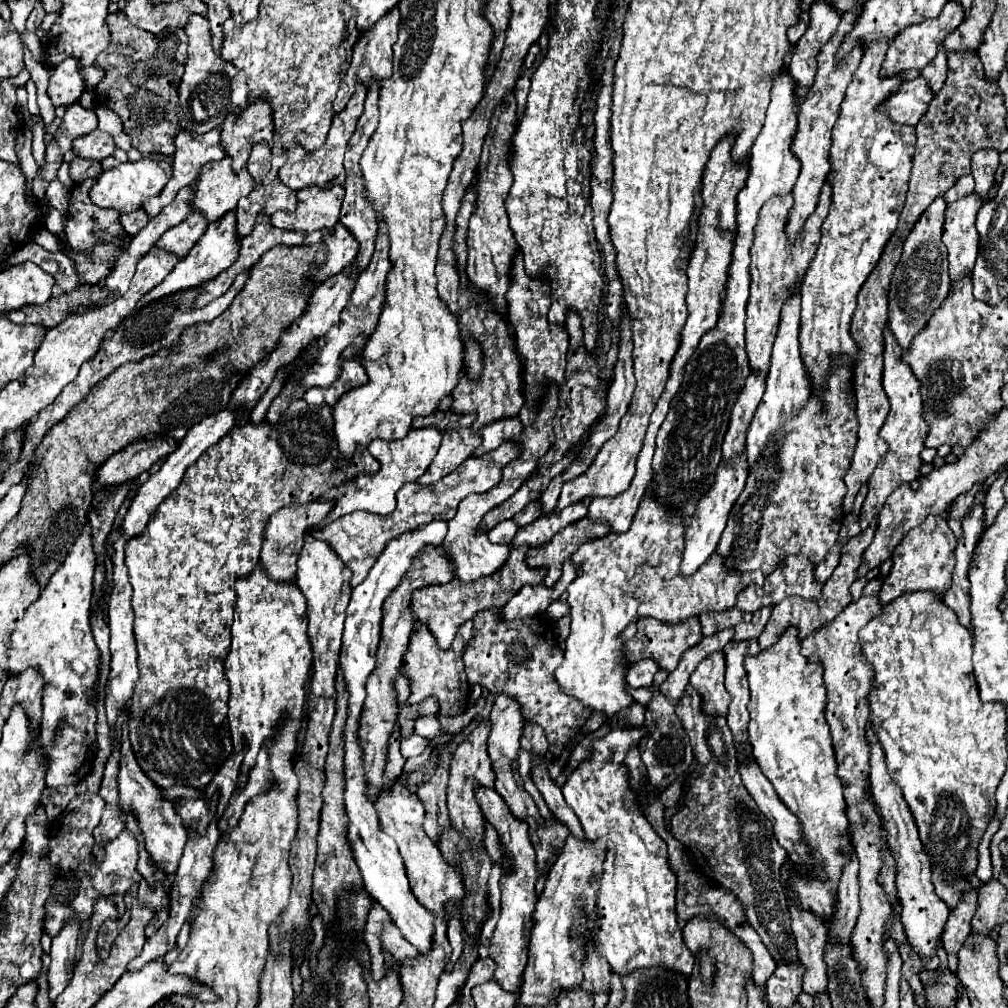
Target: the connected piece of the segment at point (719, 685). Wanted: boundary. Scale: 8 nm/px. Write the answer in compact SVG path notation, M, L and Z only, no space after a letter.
M713 652L705 658L691 674L691 686L703 696L703 710L711 716L727 714L731 696L723 686L725 678L725 656L723 652Z

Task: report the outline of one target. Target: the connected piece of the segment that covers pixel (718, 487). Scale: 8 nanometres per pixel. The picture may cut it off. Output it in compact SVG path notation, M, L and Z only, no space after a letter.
M745 452L737 454L737 458L733 458L733 460L727 460L727 462L723 460L721 468L717 468L713 488L709 488L709 492L705 492L705 496L697 502L697 510L693 512L691 524L685 532L685 554L683 554L683 562L681 562L681 574L685 574L685 576L693 574L715 552L719 536L725 530L727 516L729 516L737 496L741 494L741 490L745 486L747 472L749 472L749 466L747 466L747 460L745 460Z

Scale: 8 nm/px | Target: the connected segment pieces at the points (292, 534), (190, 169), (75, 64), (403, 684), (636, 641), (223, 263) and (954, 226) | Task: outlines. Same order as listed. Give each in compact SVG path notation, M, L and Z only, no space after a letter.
M313 500L307 504L289 504L275 512L265 526L265 544L261 546L261 566L265 566L269 578L279 582L293 582L297 572L297 558L305 542L305 532L319 526L333 508L333 500Z
M219 128L207 134L195 134L195 136L181 130L175 138L175 154L171 162L173 176L169 184L165 184L159 196L155 196L153 200L145 200L141 208L147 212L149 218L157 216L163 206L173 202L173 198L181 188L191 186L195 182L201 166L221 158L225 158L225 152L219 144Z
M67 58L63 60L51 74L49 78L49 88L47 94L53 102L53 106L71 106L79 100L85 80L79 74L79 60L77 58Z
M399 672L397 676L397 682L395 682L395 688L397 688L397 696L399 696L399 706L409 698L409 684L407 680L403 678L403 672Z
M637 618L637 634L625 644L625 658L633 664L635 660L641 660L641 658L651 658L659 664L659 668L667 670L667 672L673 672L679 664L679 658L681 654L695 646L699 640L703 638L701 634L701 624L699 624L699 618L693 618L693 620L685 620L685 624L659 624L659 620L653 620L653 618Z
M227 212L221 220L209 224L207 230L203 232L203 236L191 248L191 252L183 260L179 260L179 264L175 264L173 272L157 288L153 288L153 292L149 292L141 298L141 304L137 304L135 310L141 310L145 304L151 304L153 300L171 296L179 290L189 290L189 288L201 286L201 284L209 282L211 278L215 278L217 274L221 274L223 270L227 270L237 260L237 254L239 254L239 238L237 238L237 232L235 232L237 230L235 224L237 224L235 222L235 212Z
M975 192L959 198L957 202L947 204L943 244L949 250L951 280L967 276L973 270L979 250L979 232L975 230L975 214L981 208L981 204L983 200L975 196Z

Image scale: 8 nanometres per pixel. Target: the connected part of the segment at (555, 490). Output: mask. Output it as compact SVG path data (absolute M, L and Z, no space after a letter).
M549 486L543 496L541 496L541 504L543 504L543 514L549 514L555 510L555 504L557 504L557 498L559 498L559 490L561 486Z

